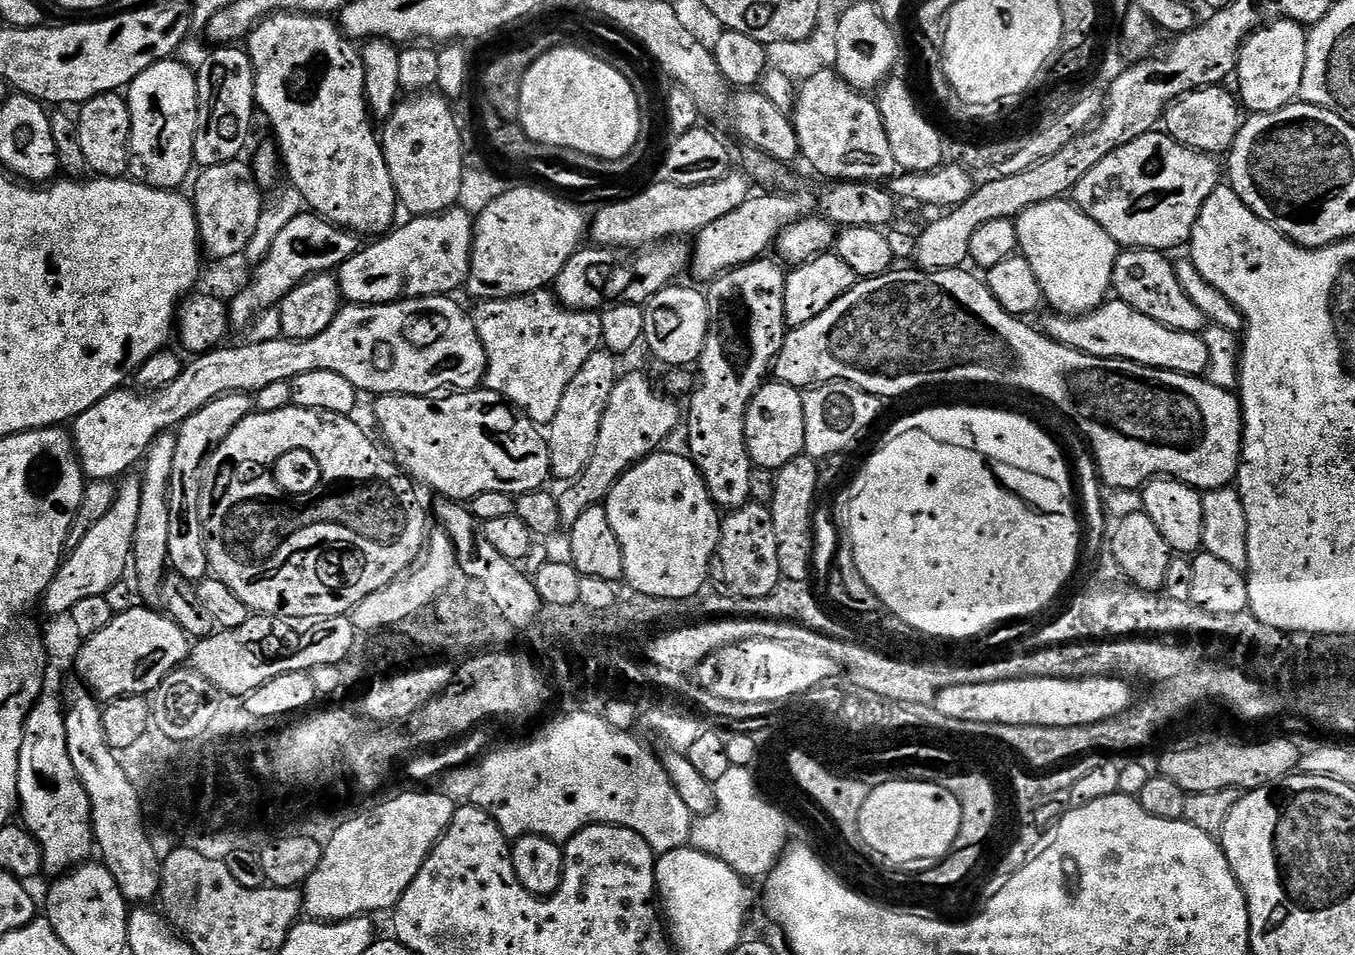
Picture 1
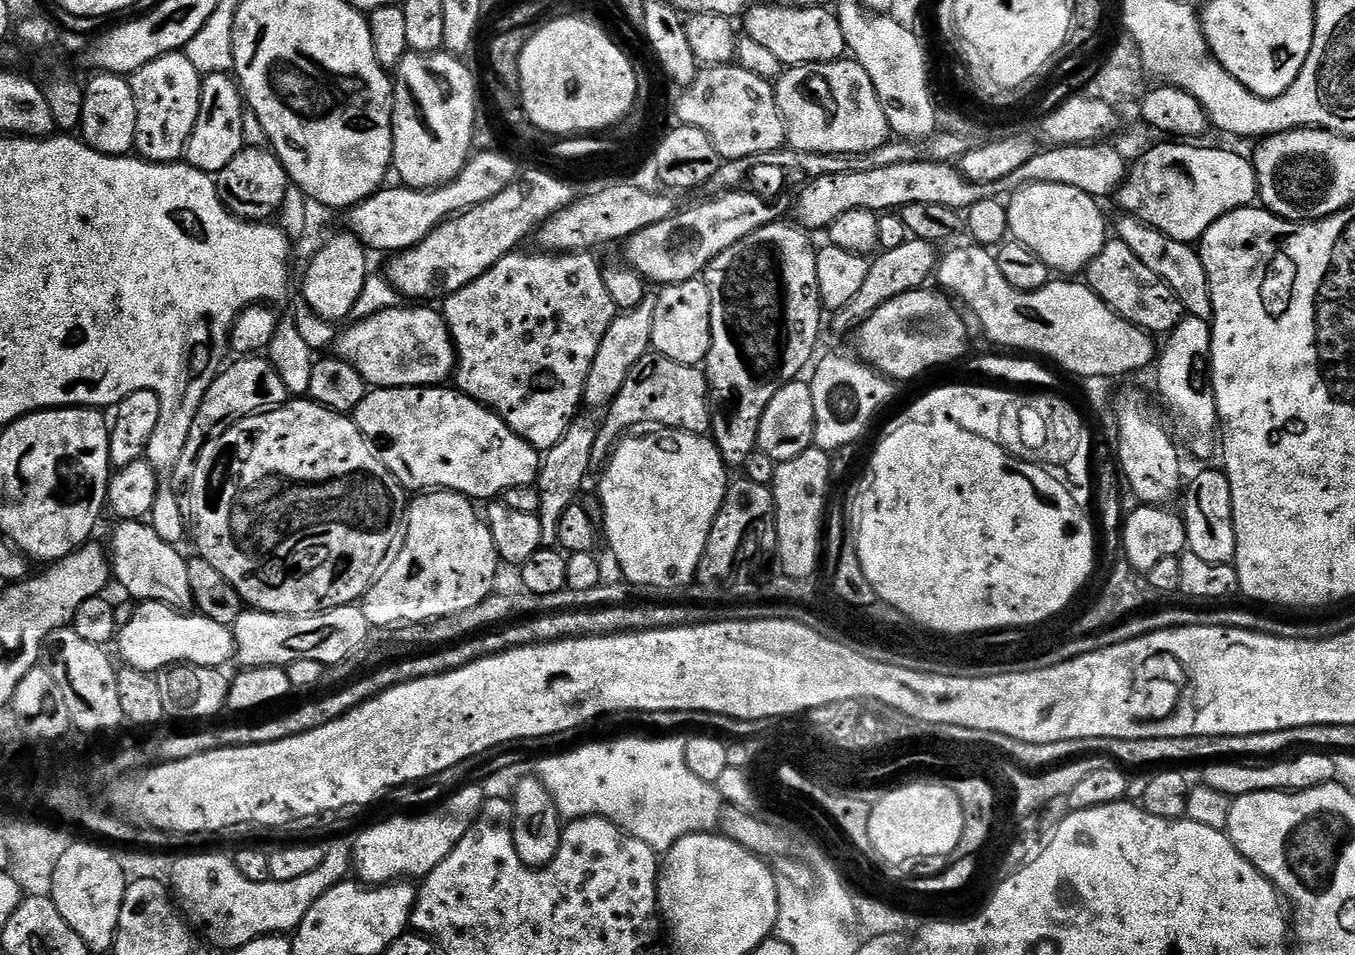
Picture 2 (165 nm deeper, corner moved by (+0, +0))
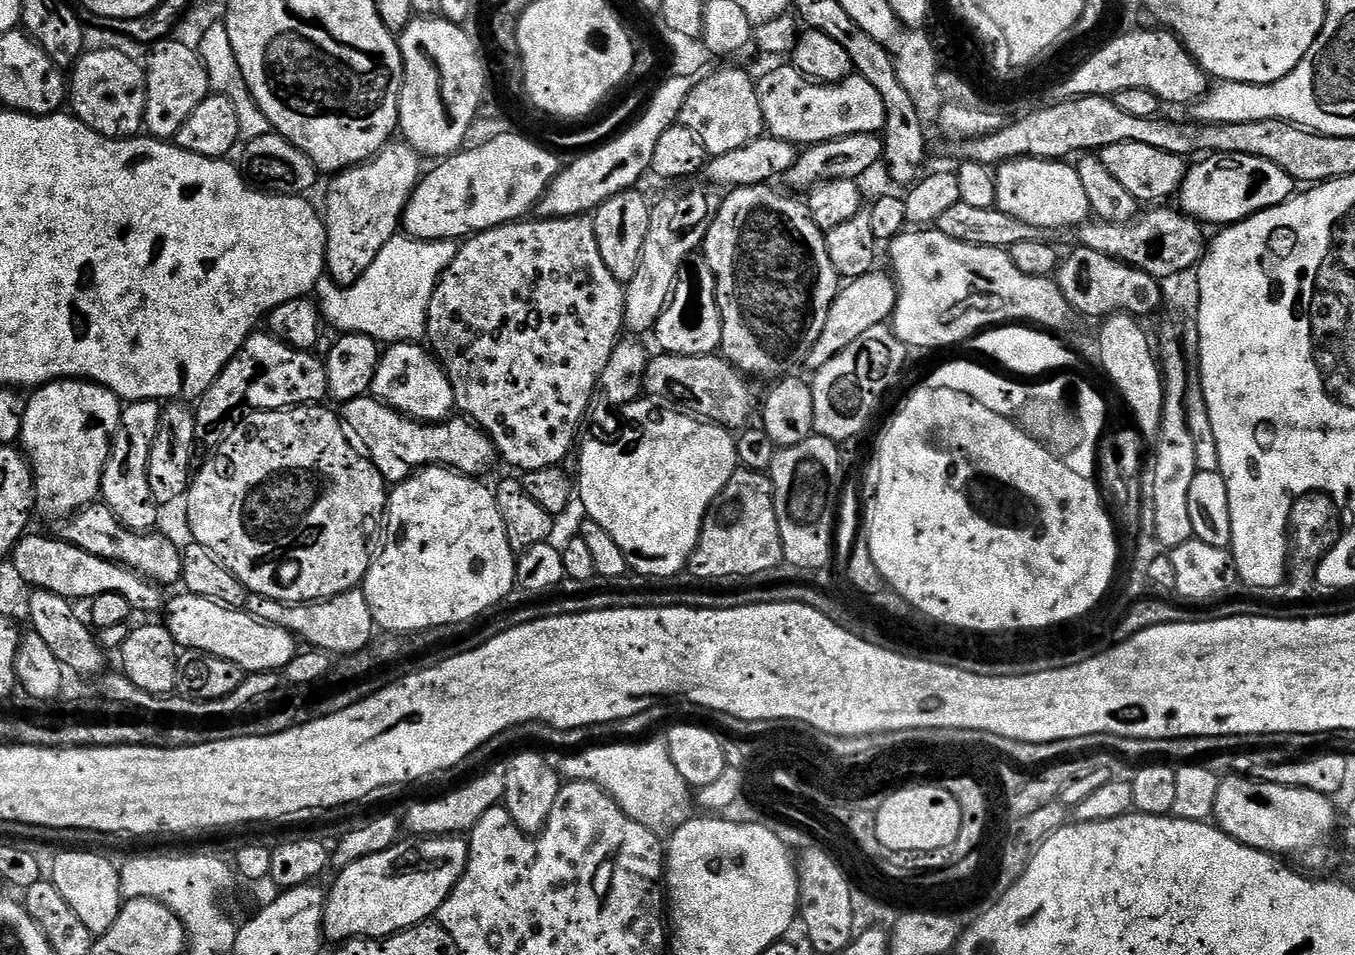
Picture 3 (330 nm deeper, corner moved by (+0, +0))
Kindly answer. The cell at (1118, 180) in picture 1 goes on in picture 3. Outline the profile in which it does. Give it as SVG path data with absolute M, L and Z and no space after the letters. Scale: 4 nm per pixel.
M1208 154L1196 163L1184 175L1178 201L1185 216L1191 216L1204 226L1236 224L1264 208L1291 200L1294 195L1294 181L1290 174L1286 174L1282 166L1274 166L1274 162L1266 162L1266 158L1250 158L1250 154Z

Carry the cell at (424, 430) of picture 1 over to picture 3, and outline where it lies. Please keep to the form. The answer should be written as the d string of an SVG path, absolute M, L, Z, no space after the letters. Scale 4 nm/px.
M367 395L343 404L342 420L358 444L360 439L359 447L372 461L372 465L382 474L385 482L392 486L401 484L417 470L429 466L450 468L453 472L463 472L466 476L480 478L483 477L483 472L490 471L498 464L498 453L491 438L464 418L426 424L419 420L410 420L401 412L387 408L380 400Z

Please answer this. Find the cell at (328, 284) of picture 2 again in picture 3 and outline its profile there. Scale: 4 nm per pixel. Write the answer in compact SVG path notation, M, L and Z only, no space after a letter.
M389 142L377 156L364 164L356 164L352 168L331 177L332 185L328 188L328 209L323 209L324 229L326 230L326 272L337 284L349 285L358 282L362 274L378 258L378 250L386 246L393 236L397 235L404 218L404 207L407 206L414 190L420 184L422 175L422 157L408 144Z

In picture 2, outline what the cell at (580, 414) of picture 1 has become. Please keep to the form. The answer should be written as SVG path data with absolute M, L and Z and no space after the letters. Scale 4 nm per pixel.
M646 298L638 306L621 311L614 318L614 322L610 322L606 334L602 334L602 346L598 346L594 366L590 366L590 378L586 378L584 404L587 407L607 409L618 390L622 390L622 382L626 382L626 374L630 374L634 362L648 355L652 348L655 309L655 299Z

